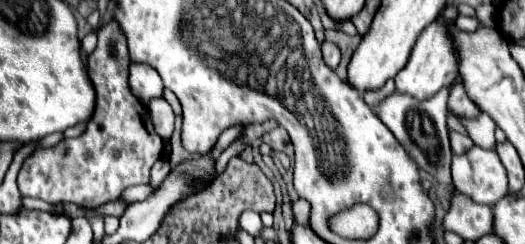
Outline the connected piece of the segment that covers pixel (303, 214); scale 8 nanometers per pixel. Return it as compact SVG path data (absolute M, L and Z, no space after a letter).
M298 199L298 201L292 203L292 215L294 215L294 221L296 221L298 225L304 225L304 227L308 225L308 213L310 213L308 201Z

